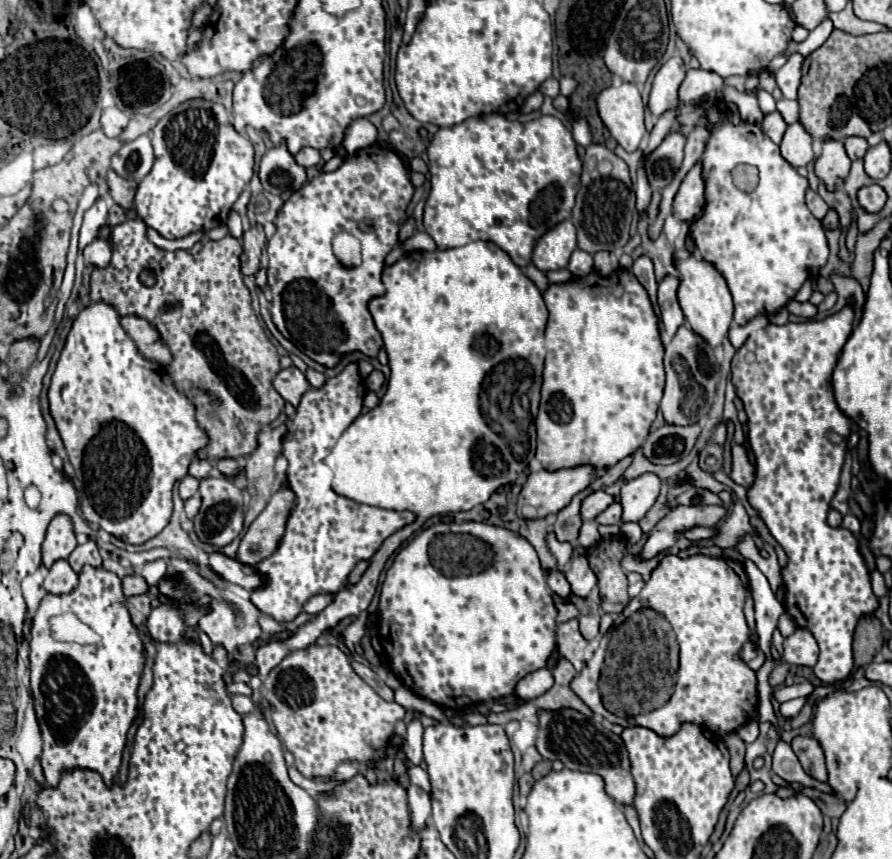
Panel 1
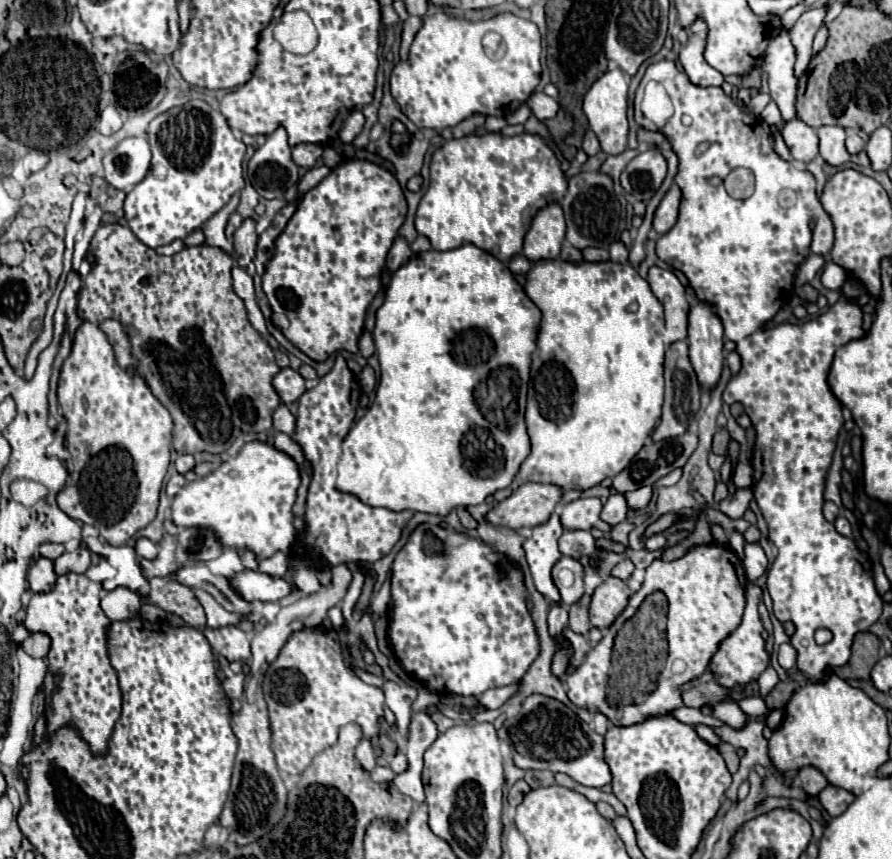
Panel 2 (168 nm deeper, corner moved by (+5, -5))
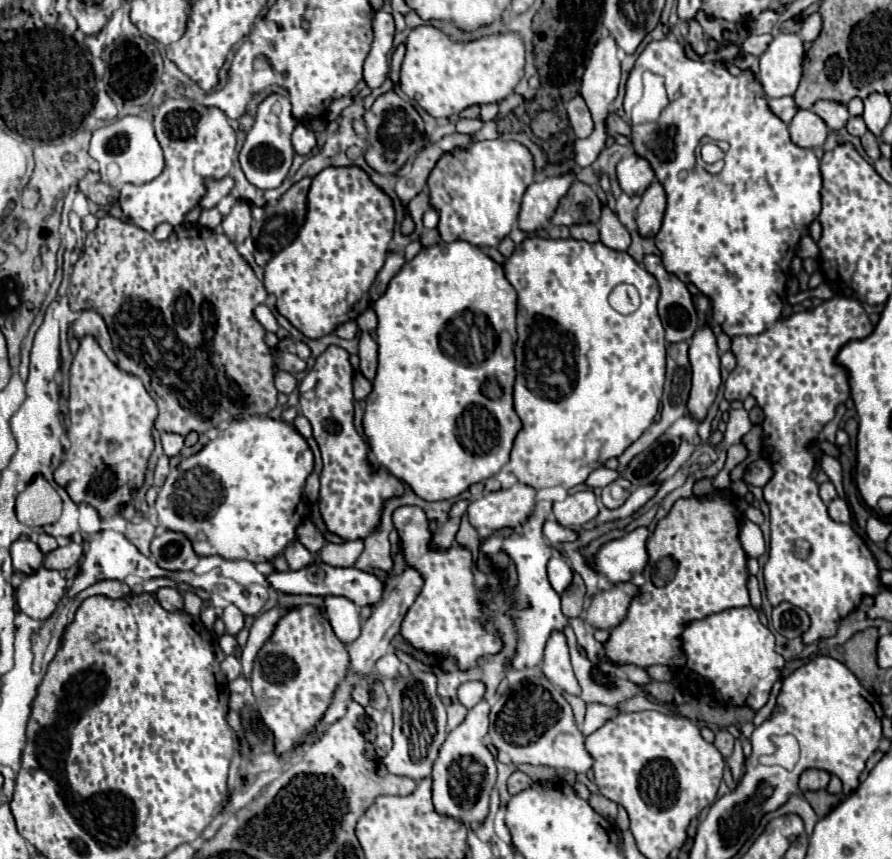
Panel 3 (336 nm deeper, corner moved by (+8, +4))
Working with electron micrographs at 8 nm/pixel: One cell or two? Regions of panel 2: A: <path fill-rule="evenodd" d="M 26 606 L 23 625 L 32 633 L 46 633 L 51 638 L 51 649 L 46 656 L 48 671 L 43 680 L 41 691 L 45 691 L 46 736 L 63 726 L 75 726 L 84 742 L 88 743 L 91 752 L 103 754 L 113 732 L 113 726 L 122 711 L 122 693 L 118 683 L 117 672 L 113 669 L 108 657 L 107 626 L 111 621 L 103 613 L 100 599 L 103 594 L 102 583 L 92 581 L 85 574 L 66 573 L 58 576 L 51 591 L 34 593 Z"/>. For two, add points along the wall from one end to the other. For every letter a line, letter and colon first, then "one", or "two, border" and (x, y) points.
A: one

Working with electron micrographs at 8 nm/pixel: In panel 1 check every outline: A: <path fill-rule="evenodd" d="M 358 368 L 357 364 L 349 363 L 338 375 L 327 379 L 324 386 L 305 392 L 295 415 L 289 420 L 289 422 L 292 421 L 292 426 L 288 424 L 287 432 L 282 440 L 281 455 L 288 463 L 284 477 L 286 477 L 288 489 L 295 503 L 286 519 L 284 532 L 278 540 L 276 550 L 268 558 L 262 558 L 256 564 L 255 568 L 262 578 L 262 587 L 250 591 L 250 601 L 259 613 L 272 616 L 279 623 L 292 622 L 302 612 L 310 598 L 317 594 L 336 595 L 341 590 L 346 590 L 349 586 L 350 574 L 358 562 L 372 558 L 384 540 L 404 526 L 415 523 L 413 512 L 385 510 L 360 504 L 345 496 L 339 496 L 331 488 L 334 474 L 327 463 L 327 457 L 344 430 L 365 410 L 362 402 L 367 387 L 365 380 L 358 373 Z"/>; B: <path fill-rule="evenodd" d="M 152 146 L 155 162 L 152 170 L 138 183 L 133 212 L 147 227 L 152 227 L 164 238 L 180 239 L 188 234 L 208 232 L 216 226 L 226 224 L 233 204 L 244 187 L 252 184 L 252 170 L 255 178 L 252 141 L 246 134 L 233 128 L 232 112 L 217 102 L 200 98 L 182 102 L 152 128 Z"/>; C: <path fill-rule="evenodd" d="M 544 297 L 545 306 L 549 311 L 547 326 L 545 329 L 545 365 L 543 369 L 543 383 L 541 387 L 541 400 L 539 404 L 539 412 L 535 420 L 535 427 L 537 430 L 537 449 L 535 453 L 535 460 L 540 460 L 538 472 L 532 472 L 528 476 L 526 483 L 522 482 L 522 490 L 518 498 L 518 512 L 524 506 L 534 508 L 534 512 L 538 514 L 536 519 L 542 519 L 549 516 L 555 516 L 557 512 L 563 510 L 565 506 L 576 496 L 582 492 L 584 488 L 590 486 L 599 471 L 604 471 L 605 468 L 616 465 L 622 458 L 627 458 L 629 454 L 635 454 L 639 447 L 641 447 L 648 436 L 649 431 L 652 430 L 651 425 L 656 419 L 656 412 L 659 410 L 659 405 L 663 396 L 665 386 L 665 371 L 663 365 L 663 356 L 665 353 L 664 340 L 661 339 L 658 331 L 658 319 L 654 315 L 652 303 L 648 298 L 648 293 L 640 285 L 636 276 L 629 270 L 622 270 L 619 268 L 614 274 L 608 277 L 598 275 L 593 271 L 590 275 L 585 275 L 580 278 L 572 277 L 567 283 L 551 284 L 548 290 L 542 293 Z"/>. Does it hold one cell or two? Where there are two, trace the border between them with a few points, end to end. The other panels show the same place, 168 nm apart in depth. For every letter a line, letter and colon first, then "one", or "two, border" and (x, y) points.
A: one
B: one
C: two, border (540, 467), (553, 470), (571, 467), (579, 463), (591, 463), (598, 471)

